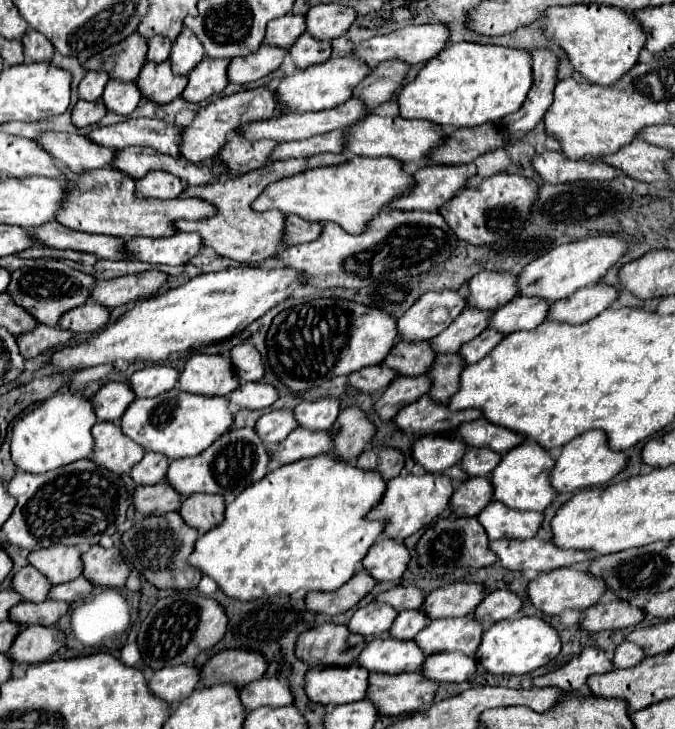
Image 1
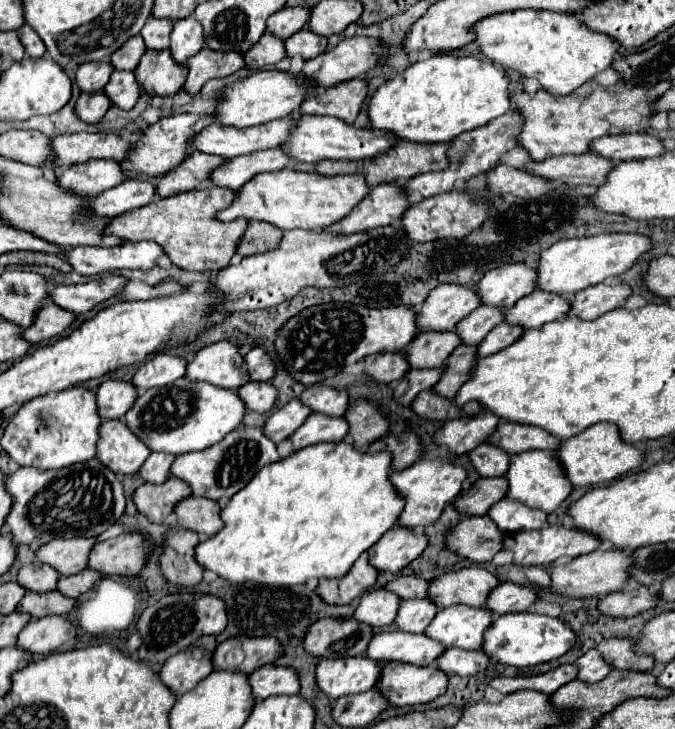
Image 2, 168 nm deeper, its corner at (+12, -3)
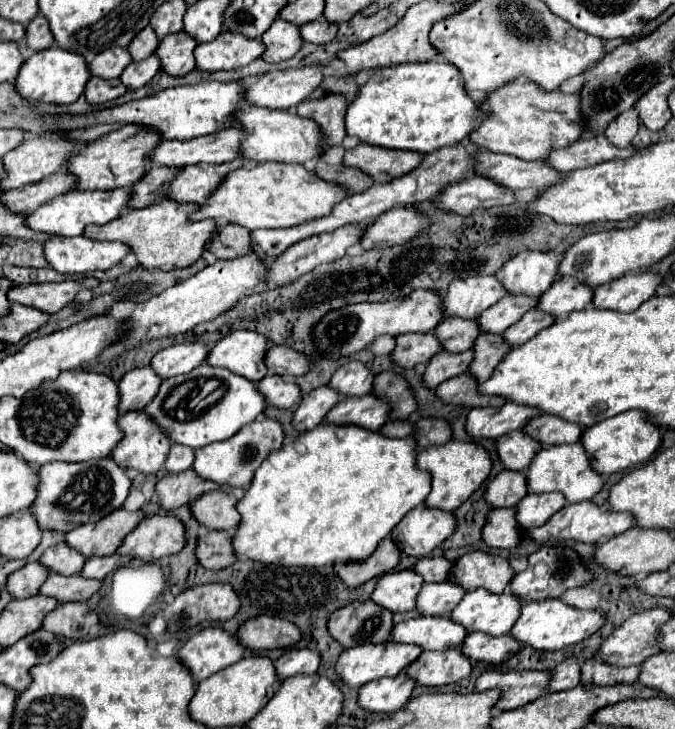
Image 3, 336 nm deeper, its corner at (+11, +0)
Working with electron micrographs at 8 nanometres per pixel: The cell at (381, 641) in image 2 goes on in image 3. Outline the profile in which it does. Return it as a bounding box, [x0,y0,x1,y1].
[391,617,465,651]

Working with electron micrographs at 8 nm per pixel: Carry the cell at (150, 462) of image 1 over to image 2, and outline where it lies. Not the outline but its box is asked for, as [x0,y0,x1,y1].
[140,452,176,484]

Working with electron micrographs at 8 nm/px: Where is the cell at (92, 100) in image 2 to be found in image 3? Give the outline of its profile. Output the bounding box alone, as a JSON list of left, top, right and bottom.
[85,77,127,105]

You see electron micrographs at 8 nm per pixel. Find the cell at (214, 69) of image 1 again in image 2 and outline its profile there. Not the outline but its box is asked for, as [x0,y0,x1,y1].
[184,46,246,94]

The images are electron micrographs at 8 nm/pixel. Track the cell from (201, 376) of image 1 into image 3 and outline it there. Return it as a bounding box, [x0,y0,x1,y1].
[205,331,267,383]

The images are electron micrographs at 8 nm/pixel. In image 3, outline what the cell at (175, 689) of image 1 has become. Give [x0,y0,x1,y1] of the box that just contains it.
[177,627,245,683]

